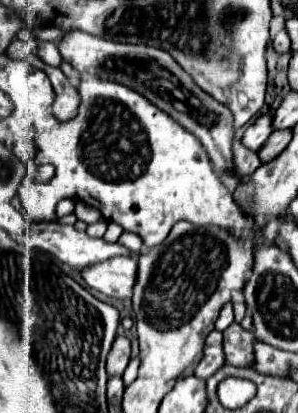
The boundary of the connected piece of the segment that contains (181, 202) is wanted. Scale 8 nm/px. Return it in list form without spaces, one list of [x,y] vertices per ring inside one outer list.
[[[82,76],[80,78],[80,86],[78,86],[78,92],[82,96],[82,104],[78,108],[78,114],[76,118],[72,118],[70,122],[58,122],[58,120],[52,120],[44,126],[36,126],[34,130],[34,138],[36,138],[36,144],[38,144],[38,156],[36,156],[36,166],[40,164],[52,164],[56,168],[56,174],[54,178],[50,178],[48,182],[38,182],[38,180],[26,180],[22,182],[18,194],[20,194],[20,200],[22,200],[22,206],[26,210],[26,216],[34,222],[54,222],[56,220],[56,204],[64,198],[78,198],[82,200],[84,204],[88,206],[94,206],[102,212],[102,216],[110,222],[116,222],[120,224],[126,232],[134,232],[142,238],[144,242],[144,248],[152,248],[152,246],[158,246],[170,232],[170,228],[180,222],[180,220],[186,220],[186,222],[192,222],[192,224],[216,224],[216,226],[222,226],[226,228],[228,232],[234,232],[234,236],[238,238],[254,238],[256,232],[254,232],[254,224],[248,220],[248,216],[238,208],[238,204],[234,202],[230,190],[220,182],[220,178],[214,174],[212,170],[212,164],[210,164],[210,158],[206,156],[200,140],[196,136],[192,136],[190,132],[186,132],[178,122],[174,122],[170,116],[166,116],[166,112],[162,112],[160,108],[156,108],[154,104],[150,104],[150,100],[146,100],[144,96],[138,96],[134,90],[122,86],[122,84],[114,84],[114,82],[106,82],[106,80],[100,80],[100,78],[94,78],[94,76]]]

